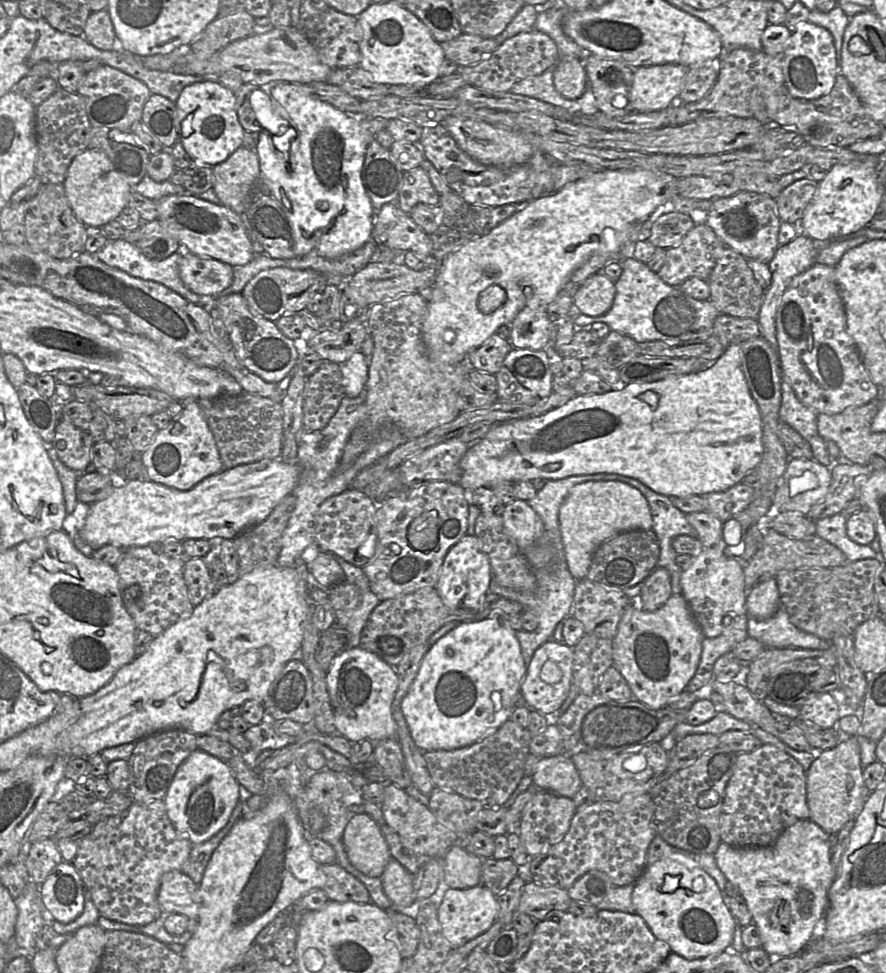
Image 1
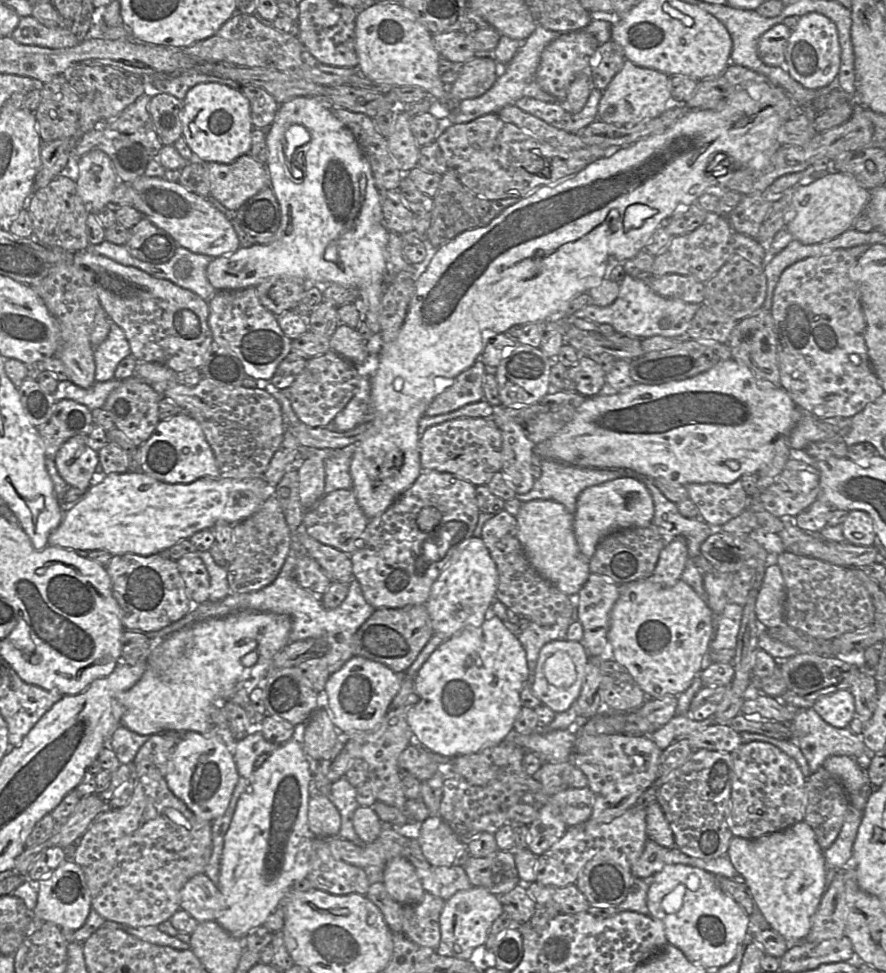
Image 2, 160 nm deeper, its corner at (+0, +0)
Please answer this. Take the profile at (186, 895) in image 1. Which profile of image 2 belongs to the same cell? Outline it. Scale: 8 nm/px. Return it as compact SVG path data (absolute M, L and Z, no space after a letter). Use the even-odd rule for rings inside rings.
M204 874L190 878L179 893L180 909L198 923L216 921L224 908L224 898L213 882Z

